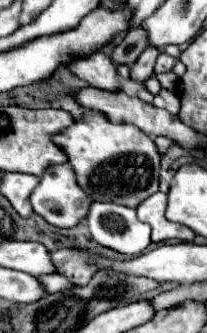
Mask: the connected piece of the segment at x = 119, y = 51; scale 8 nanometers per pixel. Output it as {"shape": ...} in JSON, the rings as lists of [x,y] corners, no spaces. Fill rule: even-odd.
{"shape":[[[131,28],[125,38],[115,46],[111,60],[115,64],[127,64],[131,66],[139,54],[147,48],[147,34],[143,28]]]}

